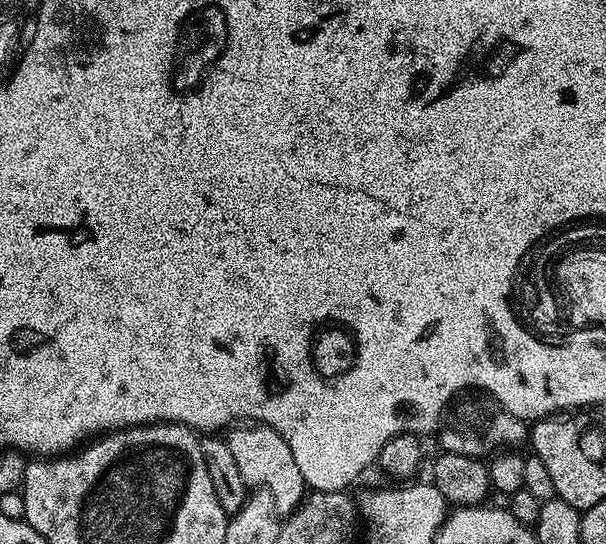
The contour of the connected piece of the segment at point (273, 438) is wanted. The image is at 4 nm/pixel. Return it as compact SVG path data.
M257 423L243 424L243 429L230 427L224 436L232 456L239 467L240 475L244 475L244 483L248 487L261 487L272 495L274 510L279 515L289 515L302 503L308 493L304 475L300 475L300 467L296 464L296 455L288 443L272 427Z

